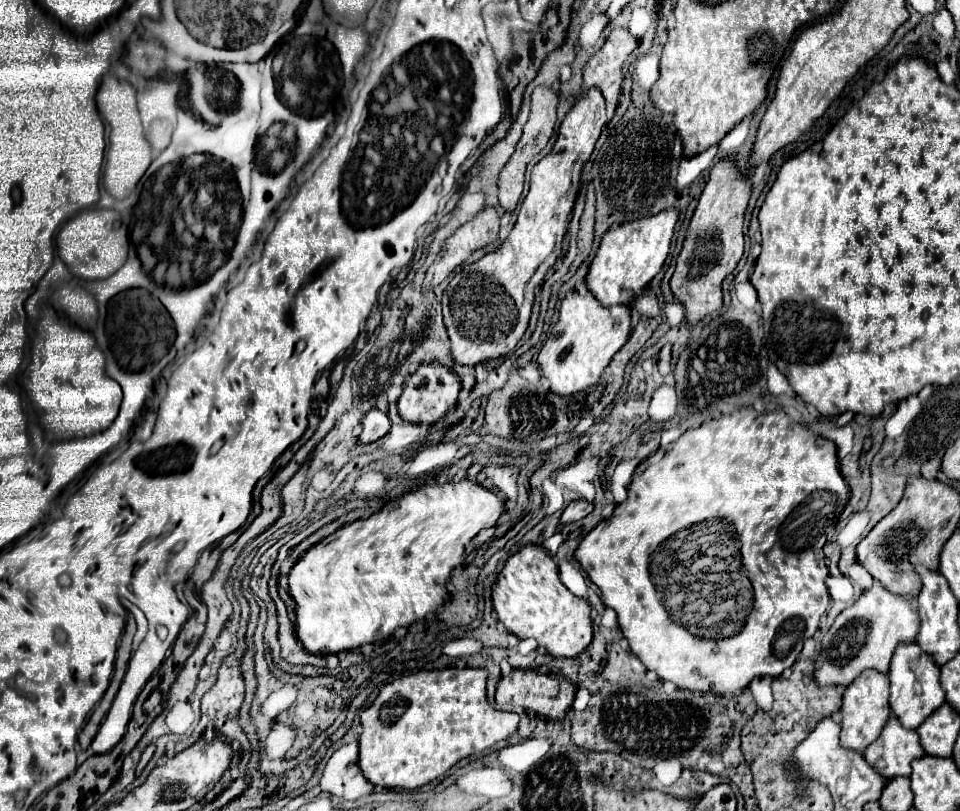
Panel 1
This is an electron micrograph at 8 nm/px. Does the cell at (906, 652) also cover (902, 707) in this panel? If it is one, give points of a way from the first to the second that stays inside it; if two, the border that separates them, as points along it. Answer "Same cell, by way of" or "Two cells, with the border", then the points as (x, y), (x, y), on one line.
Same cell, by way of (905, 678), (904, 705)

